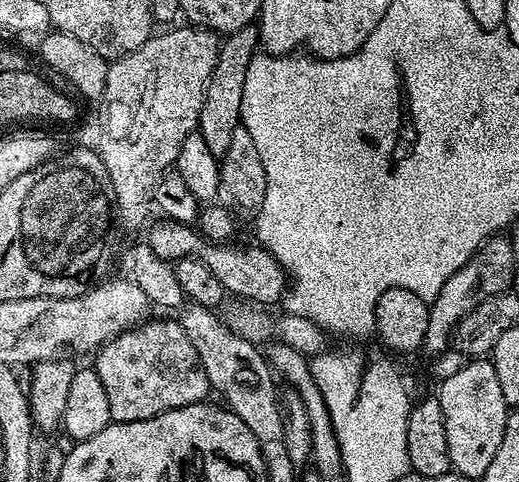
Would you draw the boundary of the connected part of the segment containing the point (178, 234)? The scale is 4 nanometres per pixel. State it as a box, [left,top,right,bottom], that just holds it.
[148,220,288,308]

